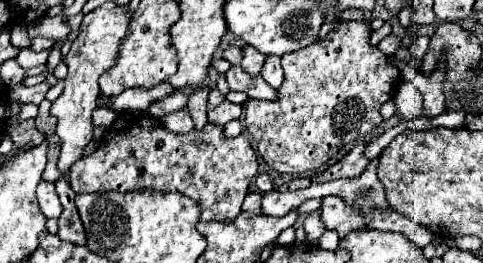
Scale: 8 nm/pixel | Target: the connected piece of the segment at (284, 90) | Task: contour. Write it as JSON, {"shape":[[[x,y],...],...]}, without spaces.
{"shape":[[[343,21],[321,41],[283,57],[285,81],[279,89],[281,97],[277,101],[247,99],[245,131],[251,139],[257,141],[257,151],[275,171],[317,171],[331,161],[339,161],[339,157],[347,153],[347,149],[351,149],[355,141],[363,141],[363,137],[371,135],[373,129],[383,121],[379,115],[379,107],[395,95],[399,69],[389,61],[387,55],[369,45],[369,35],[371,29],[367,21]]]}

